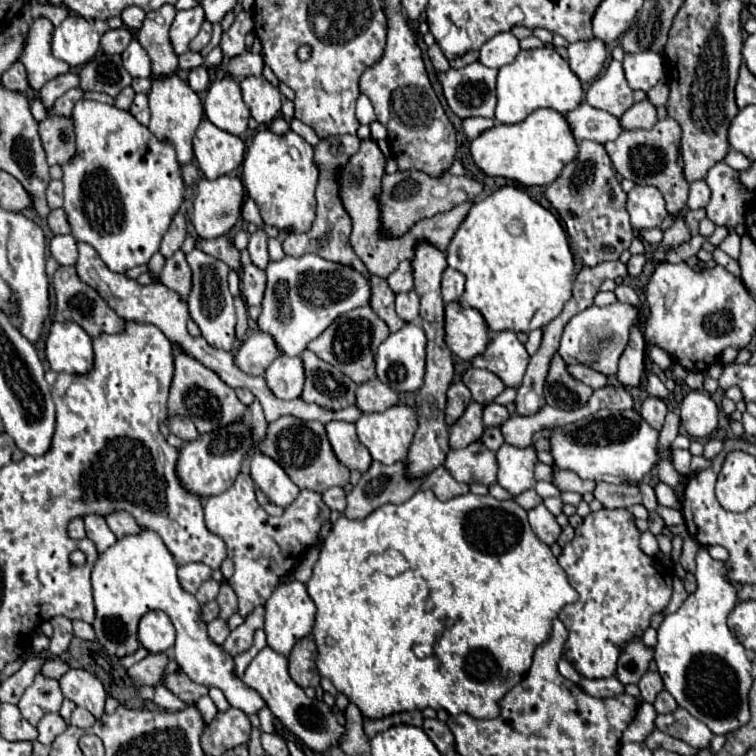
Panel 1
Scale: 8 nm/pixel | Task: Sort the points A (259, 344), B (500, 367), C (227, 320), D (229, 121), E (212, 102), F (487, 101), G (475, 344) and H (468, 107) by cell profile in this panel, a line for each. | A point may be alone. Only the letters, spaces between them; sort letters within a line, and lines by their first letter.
A
B
C
D E
F H
G

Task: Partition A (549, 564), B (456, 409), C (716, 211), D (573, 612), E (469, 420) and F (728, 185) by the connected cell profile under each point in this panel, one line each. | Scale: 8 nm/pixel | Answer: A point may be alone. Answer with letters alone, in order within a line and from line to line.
A
B
C F
D
E

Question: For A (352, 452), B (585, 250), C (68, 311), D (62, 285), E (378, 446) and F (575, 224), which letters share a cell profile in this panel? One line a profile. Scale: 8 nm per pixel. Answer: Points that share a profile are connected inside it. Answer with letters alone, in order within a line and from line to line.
A
B F
C D
E

